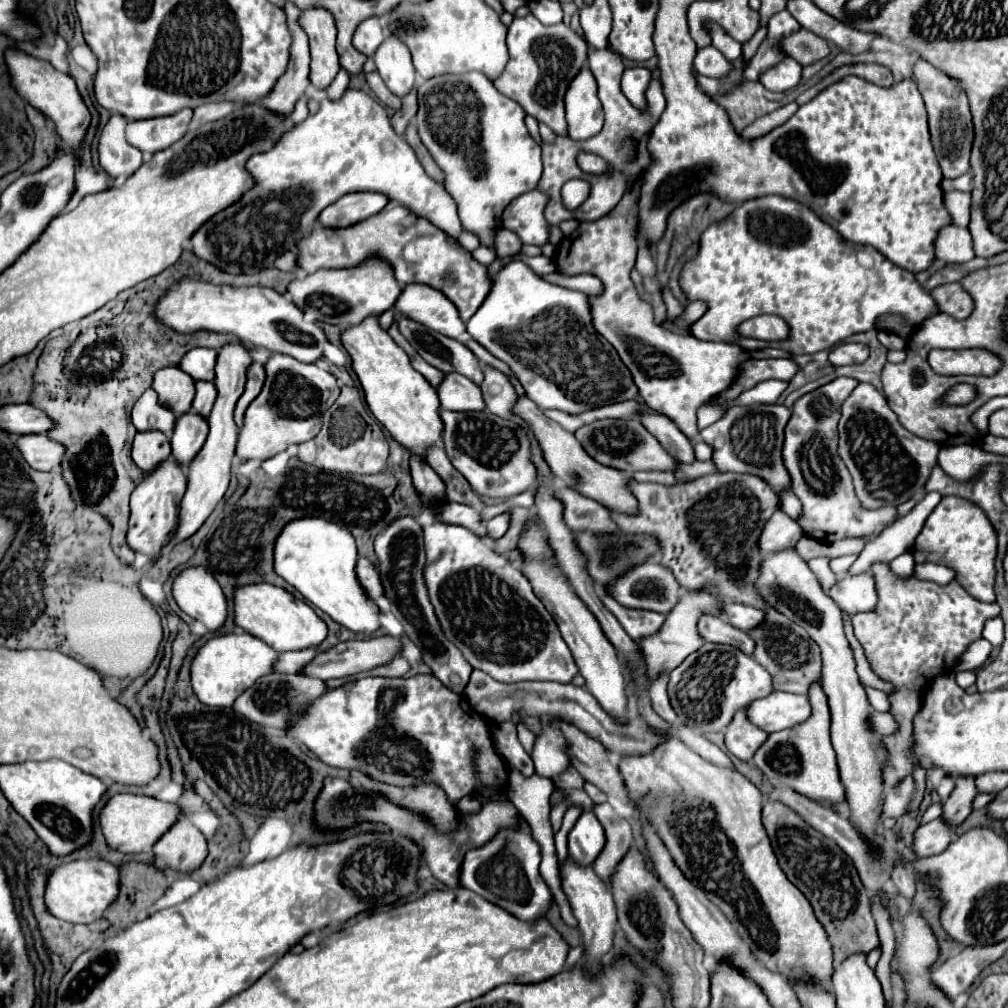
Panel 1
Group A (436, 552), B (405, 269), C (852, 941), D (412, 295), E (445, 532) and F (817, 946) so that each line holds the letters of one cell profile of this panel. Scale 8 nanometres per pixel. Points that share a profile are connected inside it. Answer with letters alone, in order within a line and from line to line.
A E
B
C
D
F

